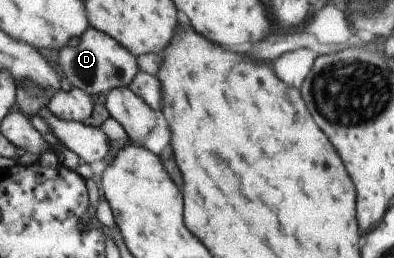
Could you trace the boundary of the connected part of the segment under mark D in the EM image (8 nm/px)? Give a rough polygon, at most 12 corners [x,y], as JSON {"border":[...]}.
{"border":[[90,26],[58,47],[64,86],[89,96],[127,86],[129,51]]}

